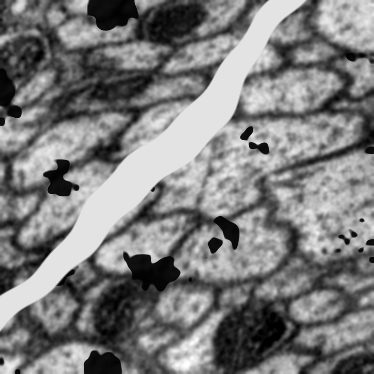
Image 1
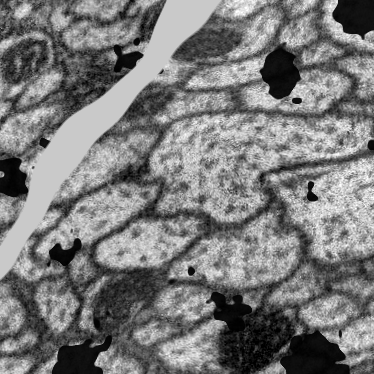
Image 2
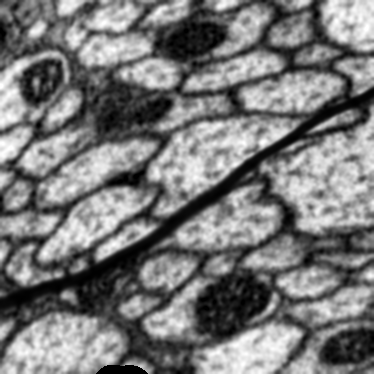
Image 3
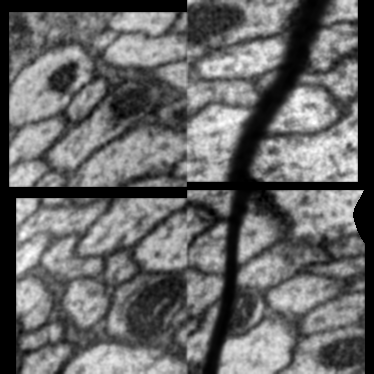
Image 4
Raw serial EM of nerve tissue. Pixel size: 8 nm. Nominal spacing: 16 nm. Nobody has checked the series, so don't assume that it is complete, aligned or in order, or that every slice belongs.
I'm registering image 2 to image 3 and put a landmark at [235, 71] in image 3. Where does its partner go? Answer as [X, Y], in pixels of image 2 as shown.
[247, 71]

